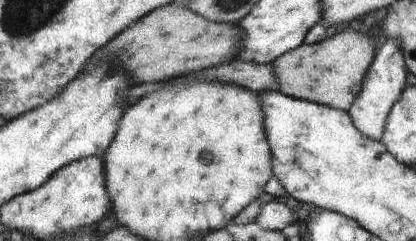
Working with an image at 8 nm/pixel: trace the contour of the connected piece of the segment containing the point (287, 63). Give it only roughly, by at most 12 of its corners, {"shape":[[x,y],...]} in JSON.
{"shape":[[364,33],[304,42],[276,90],[348,112],[375,61]]}

